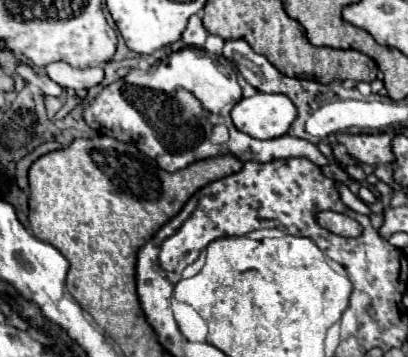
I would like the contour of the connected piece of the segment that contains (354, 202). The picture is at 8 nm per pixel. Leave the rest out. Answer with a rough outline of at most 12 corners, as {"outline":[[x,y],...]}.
{"outline":[[338,182],[338,190],[348,208],[360,214],[372,214],[358,196]]}

